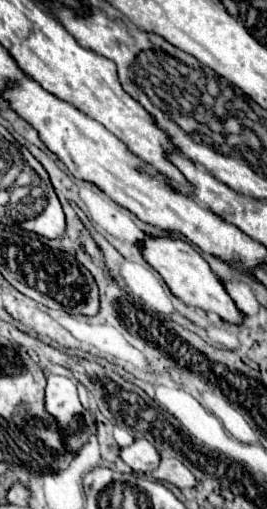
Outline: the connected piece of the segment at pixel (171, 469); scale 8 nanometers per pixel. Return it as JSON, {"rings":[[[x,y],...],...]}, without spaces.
{"rings":[[[161,459],[159,467],[153,471],[153,477],[157,481],[167,481],[173,483],[177,489],[193,489],[195,487],[195,477],[189,471],[189,467],[185,463],[181,463],[179,459]]]}

